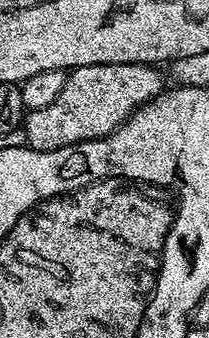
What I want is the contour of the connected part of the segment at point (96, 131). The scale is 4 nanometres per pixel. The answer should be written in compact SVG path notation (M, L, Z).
M97 64L73 69L66 77L64 90L49 106L26 113L26 144L47 152L110 136L136 109L164 90L158 72L152 64Z

